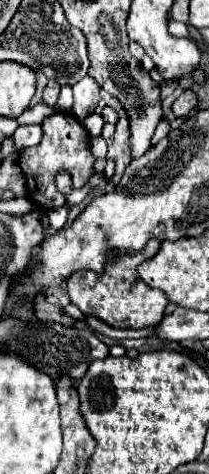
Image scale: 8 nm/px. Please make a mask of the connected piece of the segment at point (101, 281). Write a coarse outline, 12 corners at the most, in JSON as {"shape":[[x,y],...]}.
{"shape":[[159,251],[109,255],[103,273],[67,279],[71,301],[119,329],[163,319],[165,293],[137,265]]}

